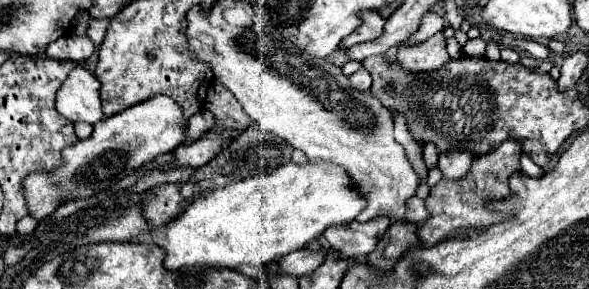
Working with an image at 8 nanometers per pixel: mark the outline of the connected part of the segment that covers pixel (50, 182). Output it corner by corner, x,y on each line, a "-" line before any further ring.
166,95
150,97
148,101
100,121
94,125
94,131
88,139
64,149
62,169
54,169
54,173
32,173
26,177
24,193
26,201
30,203
30,215
42,219
54,213
60,201
88,199
90,195
112,187
110,183
118,183
136,167
150,163
164,153
172,153
180,143
184,143
186,131
188,123
182,107

